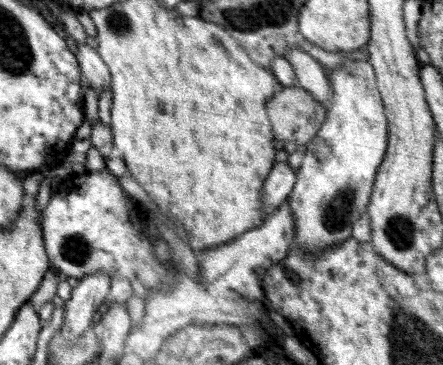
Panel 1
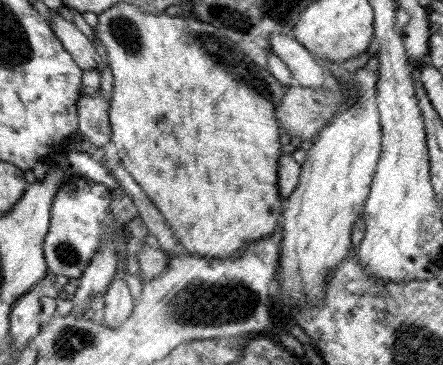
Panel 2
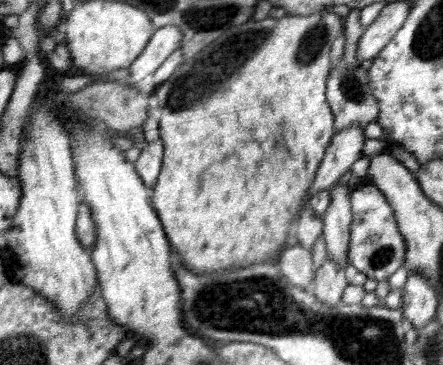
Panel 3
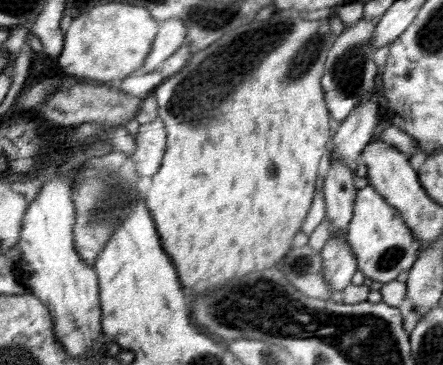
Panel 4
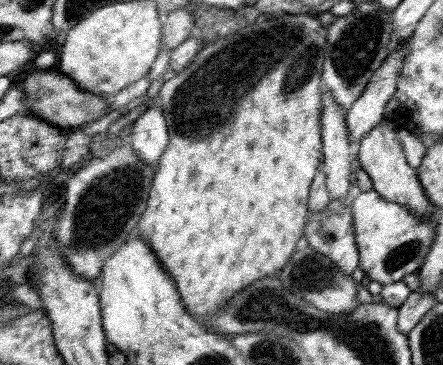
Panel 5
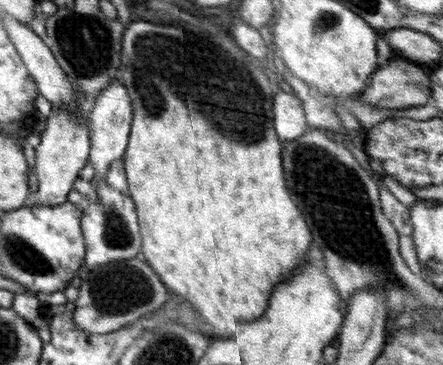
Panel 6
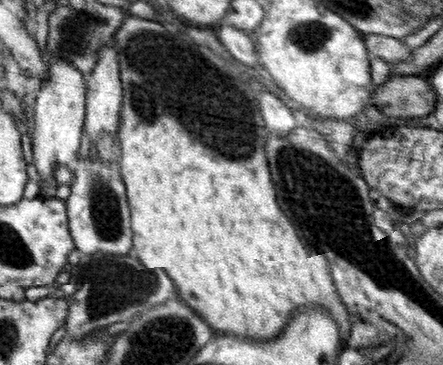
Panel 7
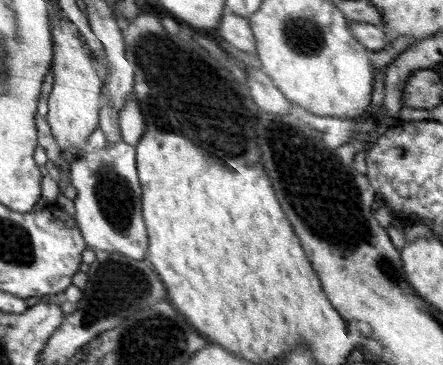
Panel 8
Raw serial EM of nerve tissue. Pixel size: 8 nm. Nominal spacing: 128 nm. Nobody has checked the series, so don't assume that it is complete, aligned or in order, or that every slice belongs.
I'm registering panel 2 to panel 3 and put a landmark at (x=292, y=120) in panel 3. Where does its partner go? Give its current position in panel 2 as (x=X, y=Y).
(x=150, y=120)

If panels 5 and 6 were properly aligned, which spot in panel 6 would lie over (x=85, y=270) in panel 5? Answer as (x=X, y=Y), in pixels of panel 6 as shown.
(x=356, y=262)

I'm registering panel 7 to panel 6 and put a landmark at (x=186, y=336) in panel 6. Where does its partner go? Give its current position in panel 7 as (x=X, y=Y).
(x=192, y=326)

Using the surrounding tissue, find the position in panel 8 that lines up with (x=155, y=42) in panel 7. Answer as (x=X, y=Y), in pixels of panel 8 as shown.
(x=157, y=34)

